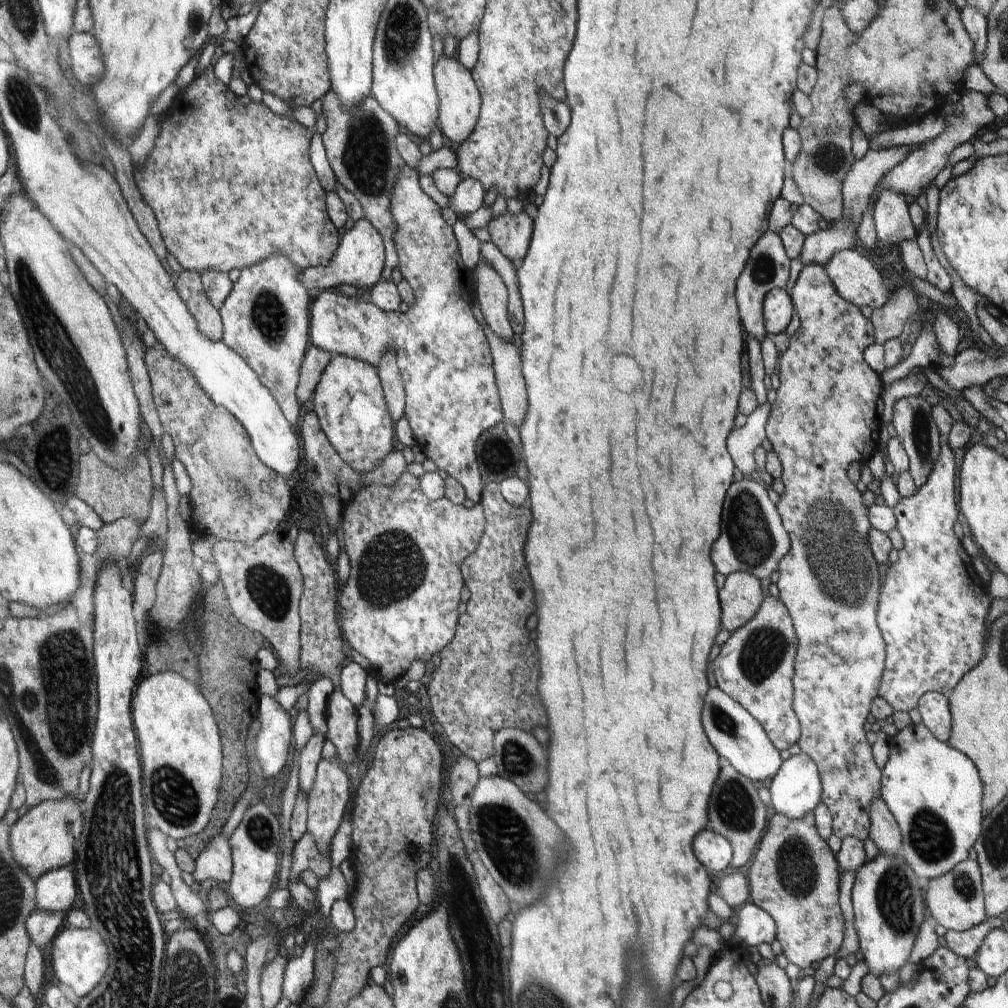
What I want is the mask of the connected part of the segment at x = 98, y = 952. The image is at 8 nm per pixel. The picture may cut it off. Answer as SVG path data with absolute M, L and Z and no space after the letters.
M66 925L61 928L52 941L52 968L55 978L63 982L76 993L76 996L86 996L104 976L108 968L108 952L102 942L102 937L94 928L77 929L68 928Z

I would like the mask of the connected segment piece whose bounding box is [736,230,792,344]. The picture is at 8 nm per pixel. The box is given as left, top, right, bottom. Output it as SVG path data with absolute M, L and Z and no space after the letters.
M769 230L756 242L756 246L750 250L750 258L746 262L744 272L738 278L738 288L736 288L736 298L740 304L740 318L742 326L746 328L748 334L756 336L758 342L762 344L766 338L767 332L764 326L763 309L761 301L773 288L784 289L788 284L788 275L792 261L788 258L784 250L779 234L774 234Z

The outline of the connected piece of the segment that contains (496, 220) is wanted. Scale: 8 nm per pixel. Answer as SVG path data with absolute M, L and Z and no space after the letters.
M524 211L520 214L505 214L494 215L488 222L486 230L490 232L490 240L494 246L498 247L498 250L502 251L502 254L506 258L510 258L515 265L519 265L526 256L533 232L533 219L528 216Z

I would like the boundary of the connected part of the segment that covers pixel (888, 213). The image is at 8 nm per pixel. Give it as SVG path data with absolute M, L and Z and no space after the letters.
M882 190L873 206L873 220L881 247L889 250L904 240L917 238L909 215L909 206L902 194Z

